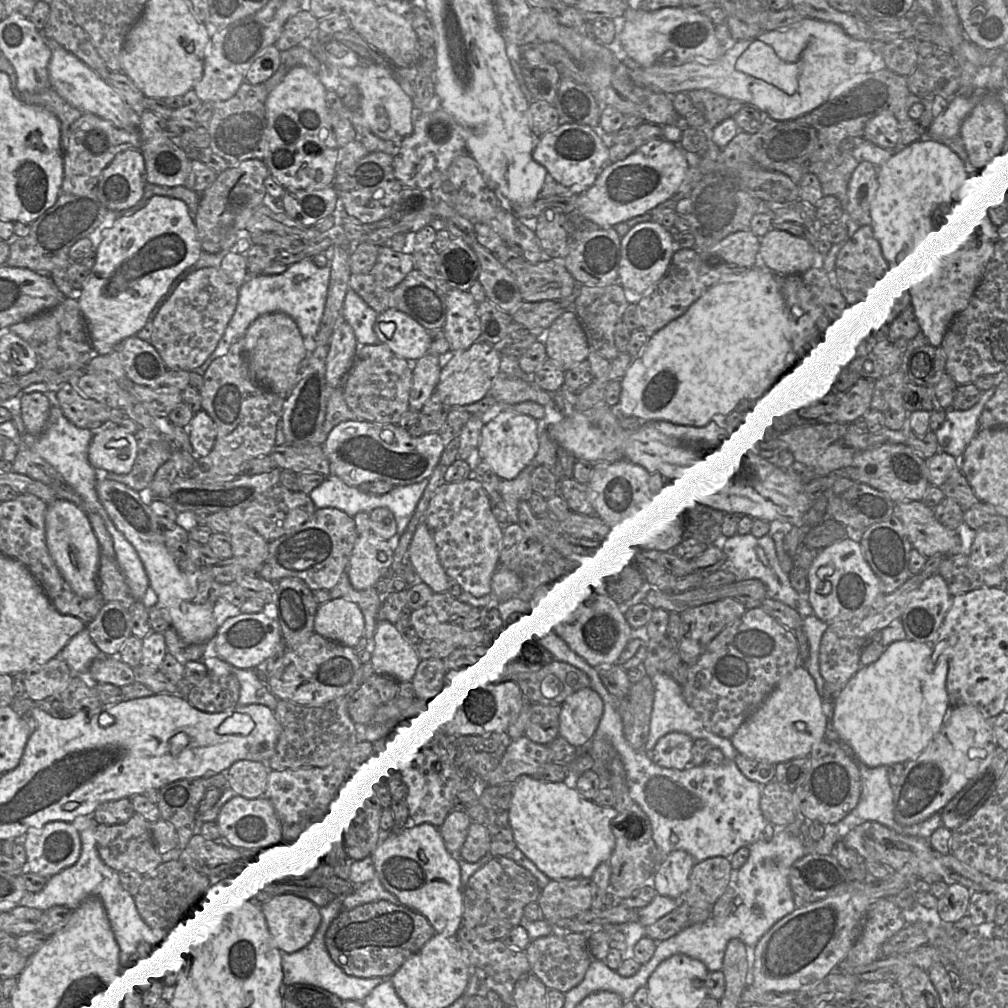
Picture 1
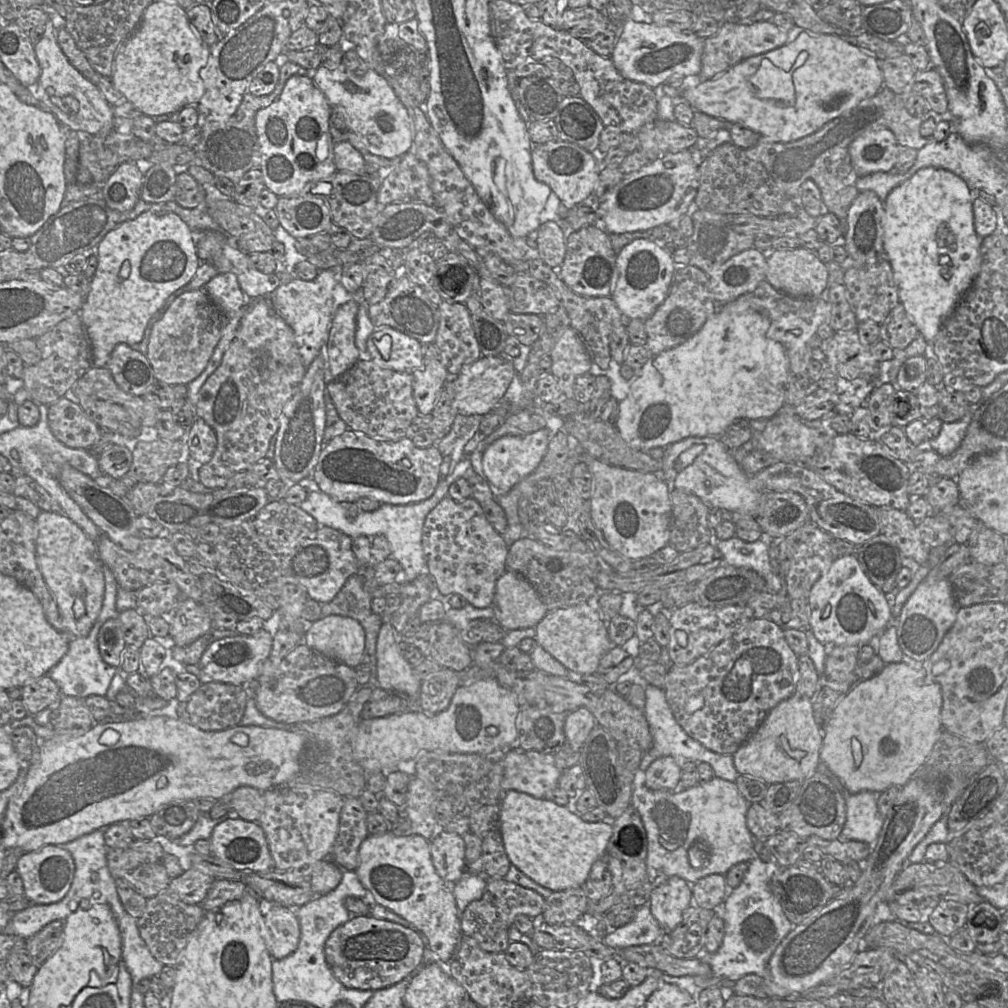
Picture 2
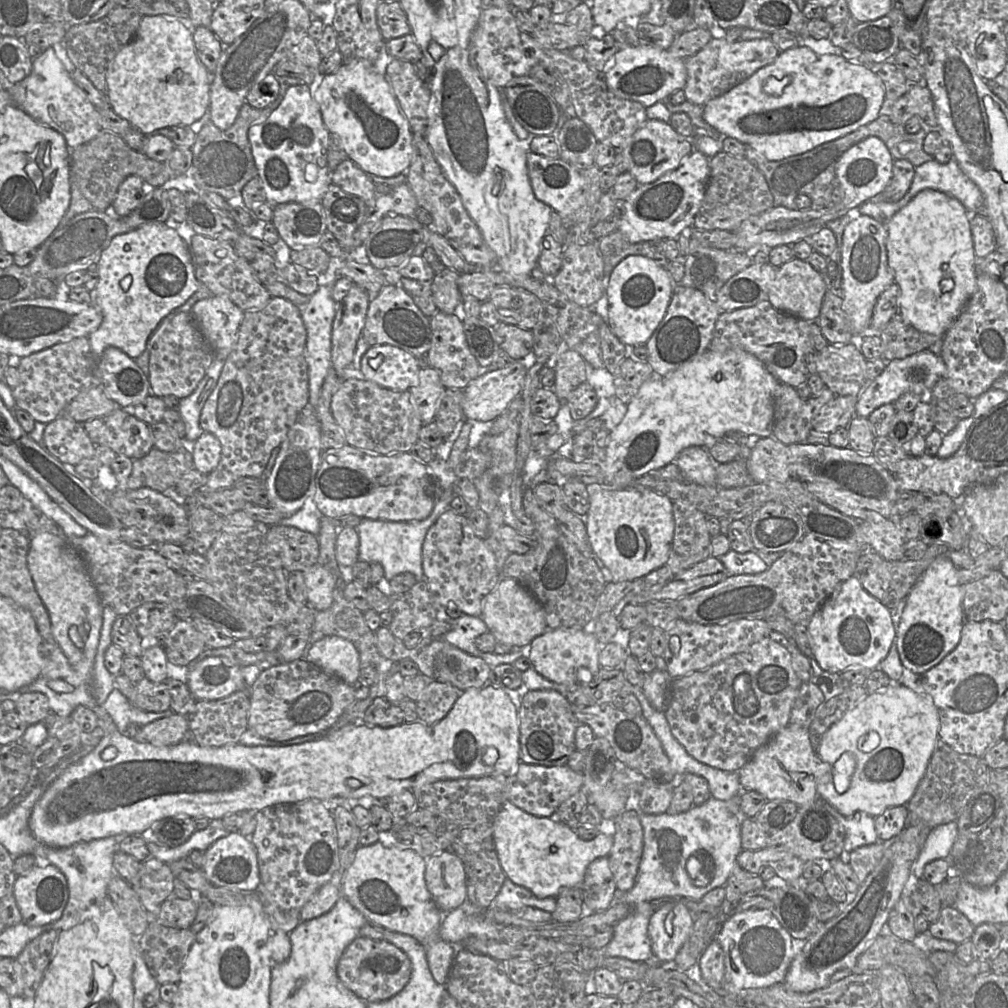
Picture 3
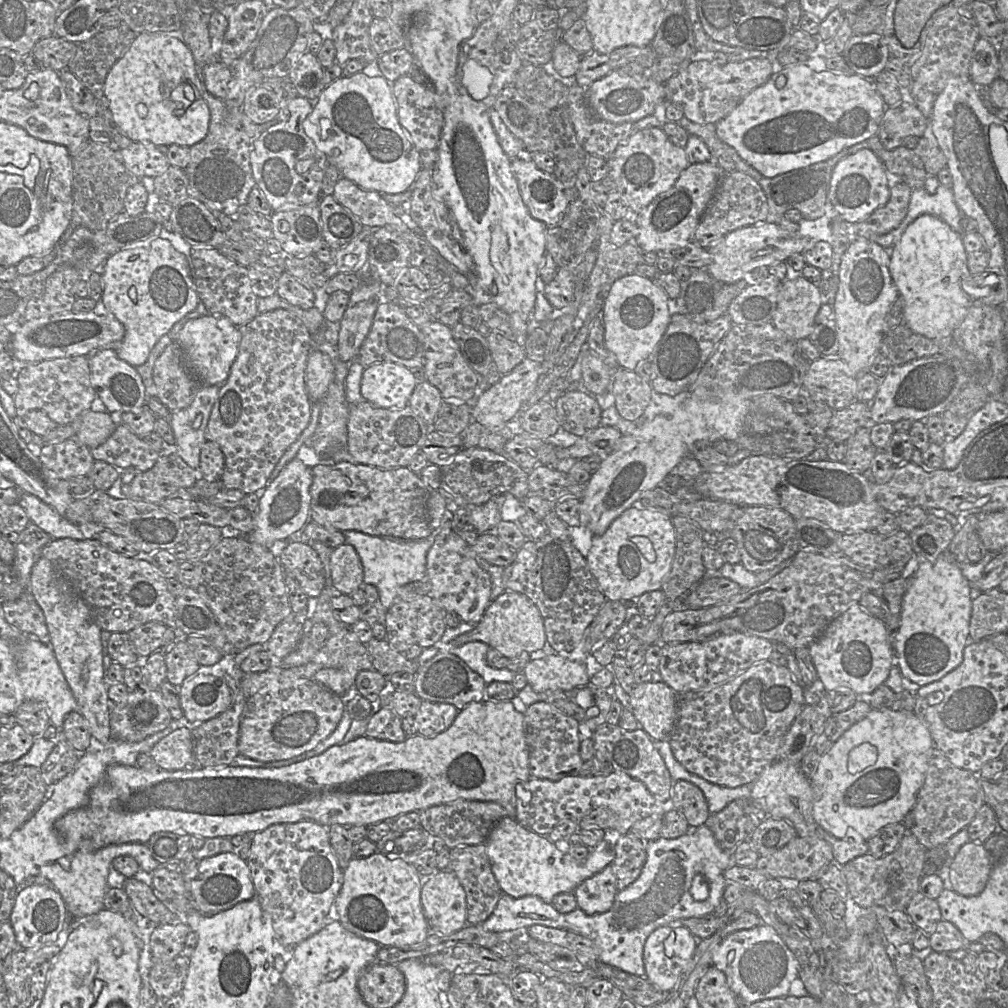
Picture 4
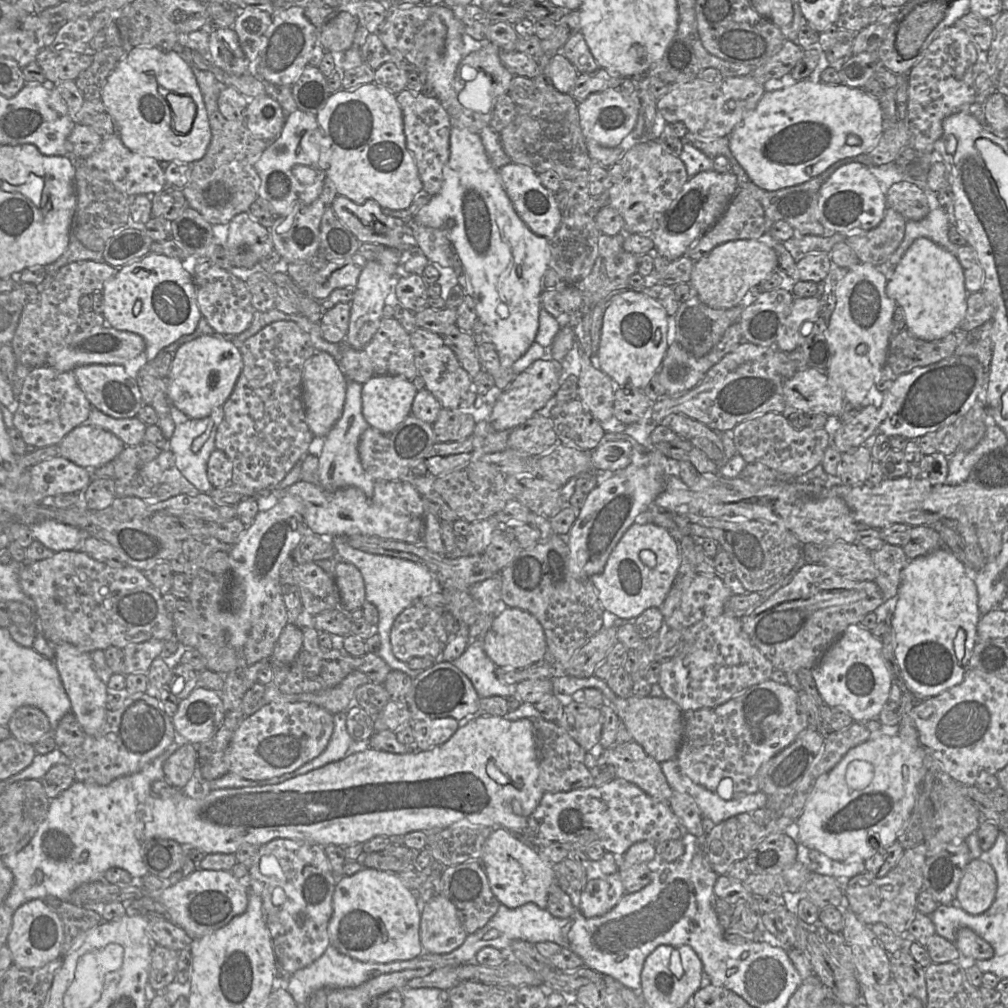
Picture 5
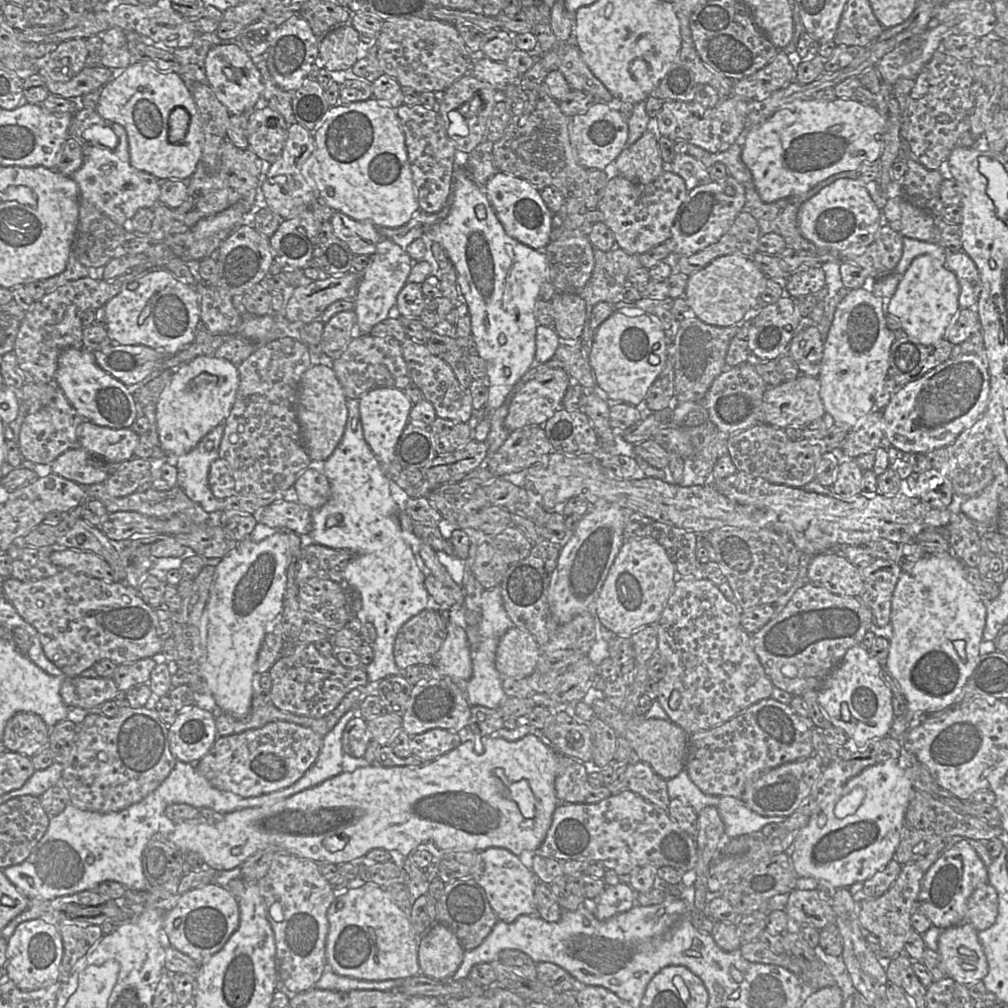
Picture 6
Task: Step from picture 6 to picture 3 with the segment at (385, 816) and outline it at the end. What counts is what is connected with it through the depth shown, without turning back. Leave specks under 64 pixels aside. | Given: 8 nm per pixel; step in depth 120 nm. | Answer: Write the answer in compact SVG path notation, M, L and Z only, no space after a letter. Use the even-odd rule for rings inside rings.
M484 685L479 688L469 688L461 693L449 713L436 724L426 724L421 720L413 723L403 722L393 727L380 727L369 725L364 720L347 724L337 731L328 731L326 735L299 744L267 744L245 746L236 743L221 747L200 746L188 738L176 745L155 746L148 742L137 741L116 730L104 735L97 746L70 764L44 791L35 803L29 818L29 828L34 837L41 843L55 848L68 848L78 843L90 842L95 839L106 838L118 834L138 834L149 829L156 821L168 816L186 814L194 819L207 818L209 820L222 819L225 815L243 810L259 811L267 806L294 803L305 799L328 801L333 798L346 798L352 803L367 803L371 801L385 802L387 798L403 790L422 788L440 780L478 778L482 776L495 776L504 774L512 776L514 768L520 762L520 723L518 709L513 704L508 693L497 685Z

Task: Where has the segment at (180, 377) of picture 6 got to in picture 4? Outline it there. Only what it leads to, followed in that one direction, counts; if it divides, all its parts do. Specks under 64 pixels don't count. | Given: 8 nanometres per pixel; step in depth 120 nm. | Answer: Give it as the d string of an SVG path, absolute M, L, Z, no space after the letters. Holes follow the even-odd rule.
M207 314L189 319L177 334L186 367L193 372L201 385L222 385L228 378L231 366L238 354L242 329L228 318Z

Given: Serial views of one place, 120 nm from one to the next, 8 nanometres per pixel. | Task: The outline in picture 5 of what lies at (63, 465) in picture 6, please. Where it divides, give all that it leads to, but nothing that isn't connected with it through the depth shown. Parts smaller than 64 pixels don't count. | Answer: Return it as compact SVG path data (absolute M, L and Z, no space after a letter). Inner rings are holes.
M89 423L72 429L58 446L60 456L90 470L113 461L125 447L113 433Z

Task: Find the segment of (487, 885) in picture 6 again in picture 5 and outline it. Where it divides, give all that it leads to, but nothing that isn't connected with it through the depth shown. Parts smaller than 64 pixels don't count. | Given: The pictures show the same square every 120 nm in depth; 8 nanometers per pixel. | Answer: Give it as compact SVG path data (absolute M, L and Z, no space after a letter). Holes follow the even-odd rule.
M498 827L491 831L484 842L480 862L492 893L500 904L513 909L527 903L534 903L546 909L548 891L555 883L555 872L554 866L540 855L537 848L523 842L511 831Z

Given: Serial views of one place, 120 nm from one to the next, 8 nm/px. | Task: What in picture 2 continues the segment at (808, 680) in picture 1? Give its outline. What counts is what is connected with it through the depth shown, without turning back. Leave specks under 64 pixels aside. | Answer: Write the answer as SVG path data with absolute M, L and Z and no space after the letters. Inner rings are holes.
M793 694L775 706L734 753L734 765L741 775L759 779L766 784L805 780L820 763L823 729L814 719L812 701Z

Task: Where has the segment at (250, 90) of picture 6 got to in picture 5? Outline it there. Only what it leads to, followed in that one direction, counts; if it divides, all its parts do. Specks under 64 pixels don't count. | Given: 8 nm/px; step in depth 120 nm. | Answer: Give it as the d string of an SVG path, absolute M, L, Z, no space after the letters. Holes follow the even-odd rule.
M216 28L209 36L212 64L228 74L241 76L248 72L245 56L233 28Z

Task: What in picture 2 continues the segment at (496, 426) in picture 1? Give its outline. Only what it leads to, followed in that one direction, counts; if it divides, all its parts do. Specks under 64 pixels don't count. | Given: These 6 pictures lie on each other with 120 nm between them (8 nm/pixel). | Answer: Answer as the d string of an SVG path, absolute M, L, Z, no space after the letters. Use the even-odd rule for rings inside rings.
M542 428L526 435L503 436L487 447L483 455L483 469L489 484L498 489L498 496L504 495L538 467L547 452L549 440L549 431Z

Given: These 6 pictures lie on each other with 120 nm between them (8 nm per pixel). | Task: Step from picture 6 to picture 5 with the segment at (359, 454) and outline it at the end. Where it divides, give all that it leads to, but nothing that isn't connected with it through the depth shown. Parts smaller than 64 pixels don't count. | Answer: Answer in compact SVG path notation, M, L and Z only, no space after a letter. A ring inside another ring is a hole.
M348 381L343 413L321 445L319 456L319 485L327 492L335 492L345 487L356 487L366 495L371 495L375 479L365 470L359 457L358 446L363 432L368 428L362 411L363 384ZM336 536L332 539L339 560L353 564L361 573L365 585L365 600L372 603L378 611L377 633L380 638L378 655L388 664L391 670L400 670L413 679L422 671L411 669L407 663L398 660L392 651L390 633L397 616L406 608L419 602L435 590L442 590L431 572L422 564L407 559L375 555L352 548L346 537Z

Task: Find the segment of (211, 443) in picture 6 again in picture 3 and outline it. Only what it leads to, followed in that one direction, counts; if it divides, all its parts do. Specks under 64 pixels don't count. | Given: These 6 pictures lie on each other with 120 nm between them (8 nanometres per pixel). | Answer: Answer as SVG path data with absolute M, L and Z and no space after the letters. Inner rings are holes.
M214 356L195 390L189 396L179 400L177 409L185 424L184 441L189 445L203 432L199 423L201 410L218 382L224 360Z

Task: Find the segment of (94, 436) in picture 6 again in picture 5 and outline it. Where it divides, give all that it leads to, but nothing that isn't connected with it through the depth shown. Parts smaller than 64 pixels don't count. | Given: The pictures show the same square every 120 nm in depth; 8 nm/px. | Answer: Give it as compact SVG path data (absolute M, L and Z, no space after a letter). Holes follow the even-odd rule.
M92 408L86 423L113 433L122 440L125 446L141 444L147 428L136 416L132 418L114 418L94 408Z

